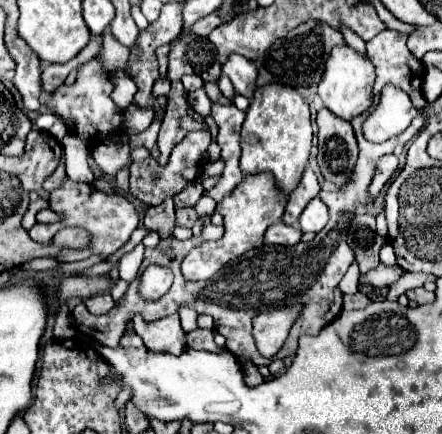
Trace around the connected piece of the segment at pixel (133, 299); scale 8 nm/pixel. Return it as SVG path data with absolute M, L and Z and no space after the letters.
M135 282L129 284L127 294L115 304L115 308L103 316L93 316L87 312L85 304L77 304L73 310L73 322L75 326L97 340L103 346L119 346L119 338L123 336L129 320L133 314L141 314L147 308L147 304L137 296Z

